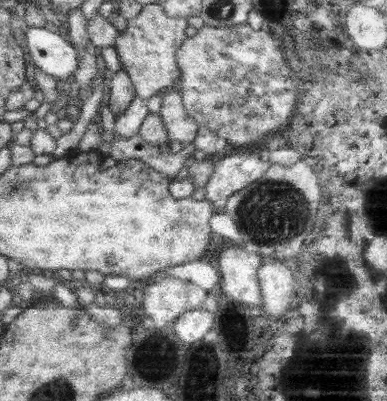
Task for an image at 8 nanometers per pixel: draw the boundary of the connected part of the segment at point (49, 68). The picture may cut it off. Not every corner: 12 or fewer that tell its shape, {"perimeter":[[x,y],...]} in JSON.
{"perimeter":[[25,27],[30,62],[61,87],[79,53],[62,30]]}

